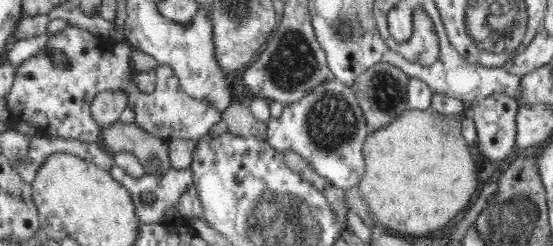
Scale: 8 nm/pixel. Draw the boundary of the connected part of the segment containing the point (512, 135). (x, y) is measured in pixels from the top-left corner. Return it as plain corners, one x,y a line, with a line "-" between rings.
500,92
491,93
472,107
481,160
498,161
512,153
516,147
518,110
517,101

